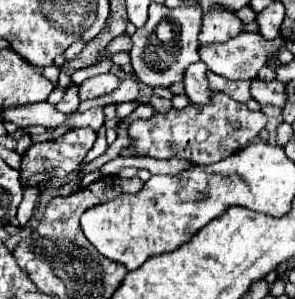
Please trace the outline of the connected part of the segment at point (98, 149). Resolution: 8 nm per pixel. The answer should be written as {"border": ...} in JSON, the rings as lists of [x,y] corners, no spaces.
{"border":[[[102,126],[97,132],[97,139],[90,151],[88,152],[87,156],[85,157],[84,161],[82,162],[82,166],[90,161],[98,158],[102,155],[107,148],[109,147],[107,140],[105,138],[105,127]]]}

